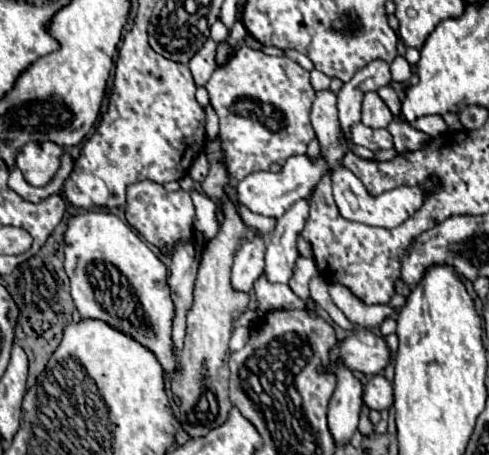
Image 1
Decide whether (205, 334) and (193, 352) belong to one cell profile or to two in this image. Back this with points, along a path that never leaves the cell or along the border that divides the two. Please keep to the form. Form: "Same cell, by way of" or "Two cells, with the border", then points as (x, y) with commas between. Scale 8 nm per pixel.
Same cell, by way of (203, 345)

